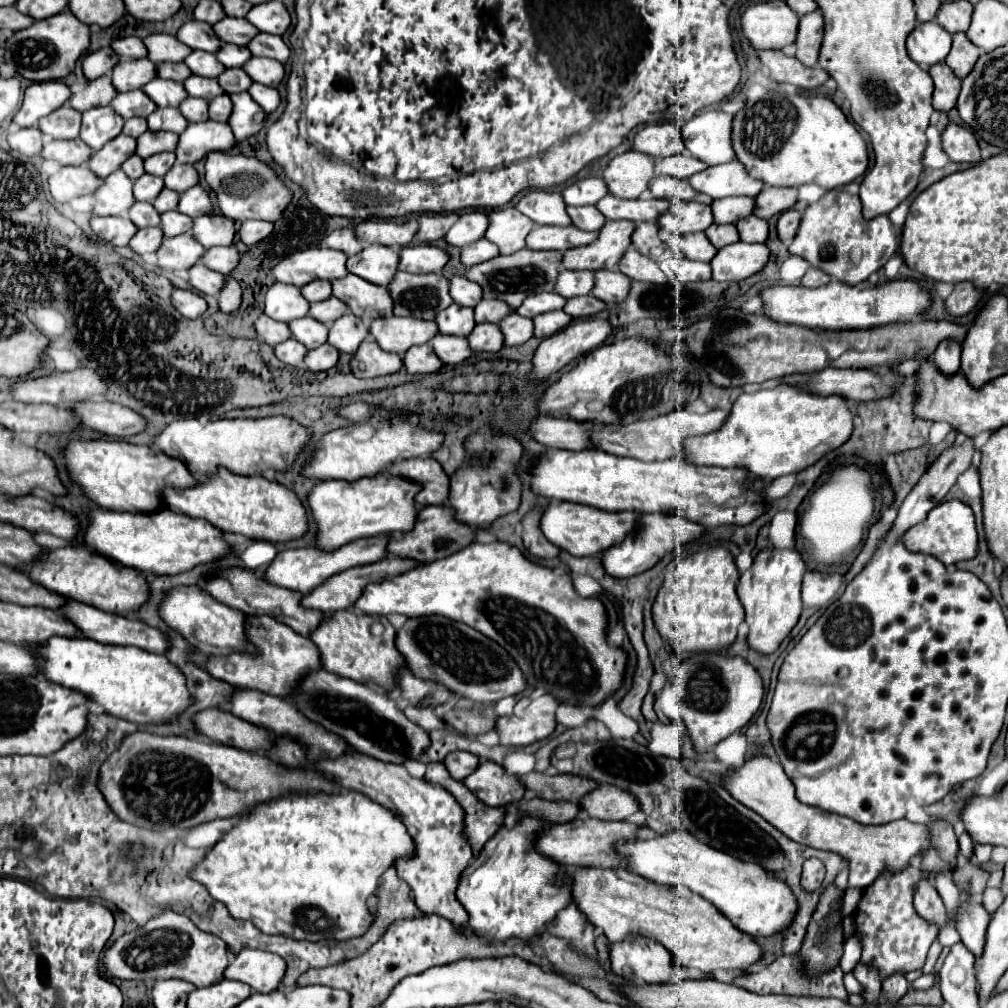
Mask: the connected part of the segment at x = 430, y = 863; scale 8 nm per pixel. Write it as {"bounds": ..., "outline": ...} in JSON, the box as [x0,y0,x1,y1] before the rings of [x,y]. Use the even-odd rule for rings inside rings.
{"bounds":[312,751,474,931],"outline":[[[348,751],[338,759],[322,759],[312,767],[332,777],[336,785],[358,791],[390,809],[406,825],[408,835],[416,843],[416,855],[396,863],[398,877],[410,885],[416,907],[424,915],[440,915],[452,921],[456,931],[464,931],[468,913],[456,899],[456,889],[462,871],[468,867],[468,861],[472,861],[474,855],[468,839],[464,837],[464,809],[458,805],[458,801],[446,789],[434,787],[424,779],[410,777],[404,765],[376,761],[374,757],[354,751]]]}

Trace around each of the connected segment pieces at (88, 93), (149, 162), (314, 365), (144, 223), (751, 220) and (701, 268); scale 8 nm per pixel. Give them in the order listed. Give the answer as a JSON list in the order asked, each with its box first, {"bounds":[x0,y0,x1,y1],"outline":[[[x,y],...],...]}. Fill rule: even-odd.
[{"bounds":[70,75,116,113],"outline":[[[104,75],[96,81],[90,83],[90,87],[86,91],[80,91],[80,93],[74,93],[70,97],[70,107],[74,107],[76,111],[84,113],[88,109],[94,109],[94,107],[100,107],[100,105],[110,105],[112,97],[116,97],[116,89],[112,89],[112,79],[110,75]]]},{"bounds":[144,153,176,177],"outline":[[[158,153],[158,155],[148,157],[144,161],[144,167],[146,167],[146,173],[164,177],[164,173],[168,173],[168,169],[174,165],[174,161],[176,161],[174,153]]]},{"bounds":[304,343,340,371],"outline":[[[324,343],[318,349],[308,351],[308,355],[304,359],[304,367],[312,369],[312,371],[328,371],[330,367],[334,367],[338,363],[338,357],[340,357],[338,349]]]},{"bounds":[130,203,160,227],"outline":[[[134,203],[130,209],[130,219],[136,227],[158,227],[160,225],[160,213],[152,203]]]},{"bounds":[736,215,768,243],"outline":[[[748,215],[736,223],[740,239],[746,243],[764,243],[768,239],[768,221]]]},{"bounds":[672,259,712,283],"outline":[[[672,259],[672,271],[680,283],[712,279],[710,263],[692,261],[692,259]]]}]

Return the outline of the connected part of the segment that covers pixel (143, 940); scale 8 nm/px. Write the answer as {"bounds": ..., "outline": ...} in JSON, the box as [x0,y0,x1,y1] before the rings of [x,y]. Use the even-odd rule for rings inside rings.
{"bounds":[104,911,228,987],"outline":[[[164,911],[158,917],[152,917],[144,927],[122,935],[106,951],[104,963],[118,979],[184,979],[196,987],[208,987],[224,977],[228,947],[220,937],[200,931],[188,917]]]}

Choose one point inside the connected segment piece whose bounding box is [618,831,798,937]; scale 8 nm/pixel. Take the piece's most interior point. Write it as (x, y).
(758, 903)

